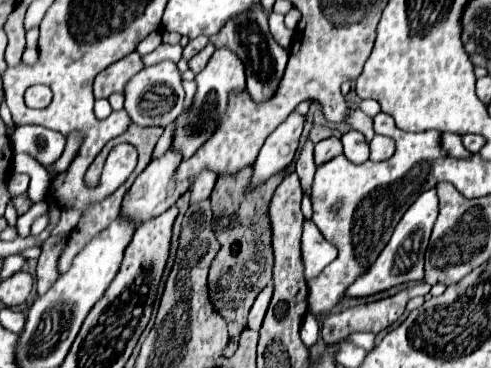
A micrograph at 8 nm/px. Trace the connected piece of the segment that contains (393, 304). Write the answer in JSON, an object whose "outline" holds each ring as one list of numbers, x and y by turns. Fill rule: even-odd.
{"outline":[[422,282,408,290,400,290,394,296,374,300,368,304,360,304,360,306,344,310,340,314,332,314,332,318,328,320,328,340,342,340,352,332,378,334,380,330,388,328,402,316,410,298,426,296,428,292,430,292,430,286,426,282]]}

